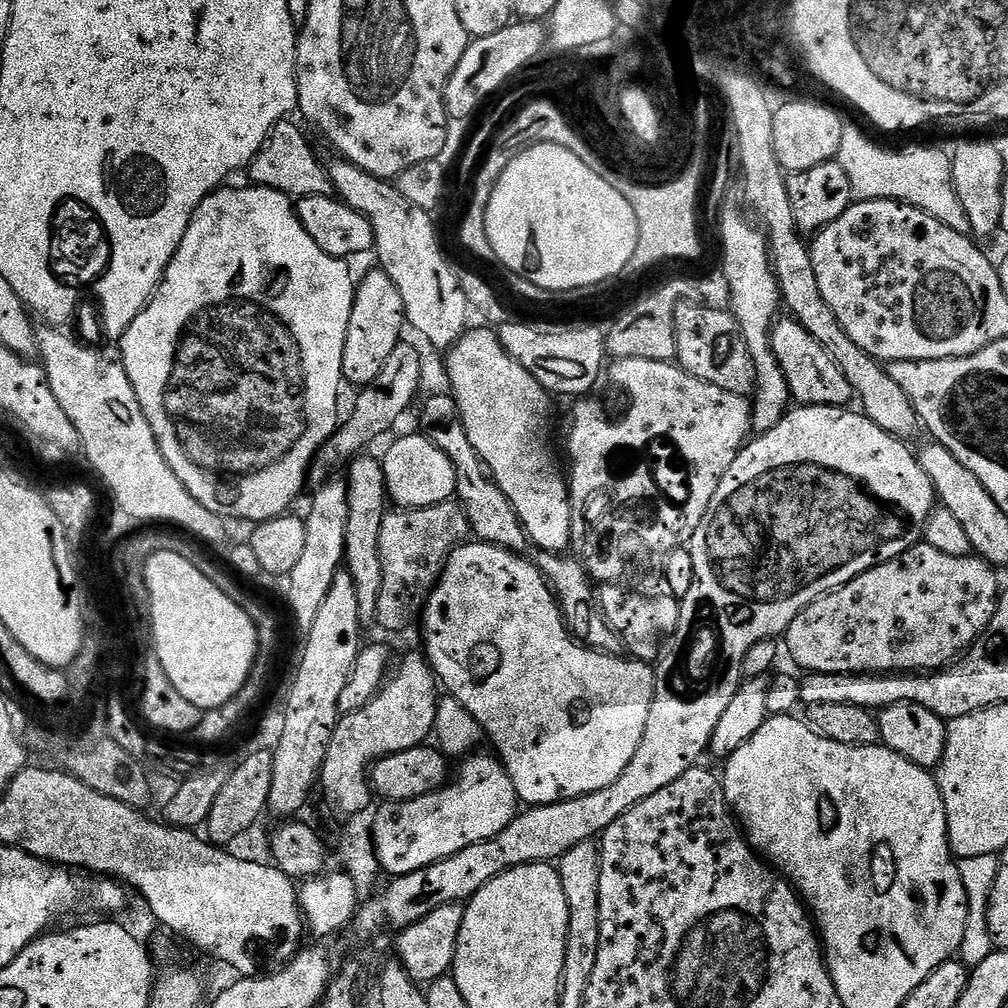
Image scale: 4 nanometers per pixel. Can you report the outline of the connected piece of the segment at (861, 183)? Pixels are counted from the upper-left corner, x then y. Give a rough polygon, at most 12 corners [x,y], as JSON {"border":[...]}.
{"border":[[851,122],[838,163],[856,200],[897,200],[971,233],[940,148],[895,152]]}

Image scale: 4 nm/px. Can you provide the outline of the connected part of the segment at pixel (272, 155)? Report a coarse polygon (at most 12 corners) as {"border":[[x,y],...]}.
{"border":[[291,119],[246,169],[293,198],[332,196],[325,165]]}

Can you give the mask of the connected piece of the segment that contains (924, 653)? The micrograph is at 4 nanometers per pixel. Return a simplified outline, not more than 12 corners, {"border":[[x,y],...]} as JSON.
{"border":[[926,543],[827,592],[783,643],[805,673],[927,674],[1002,585]]}

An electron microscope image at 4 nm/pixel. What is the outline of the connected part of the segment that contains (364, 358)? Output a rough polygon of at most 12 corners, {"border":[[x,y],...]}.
{"border":[[359,277],[344,380],[375,385],[406,332],[398,286]]}

